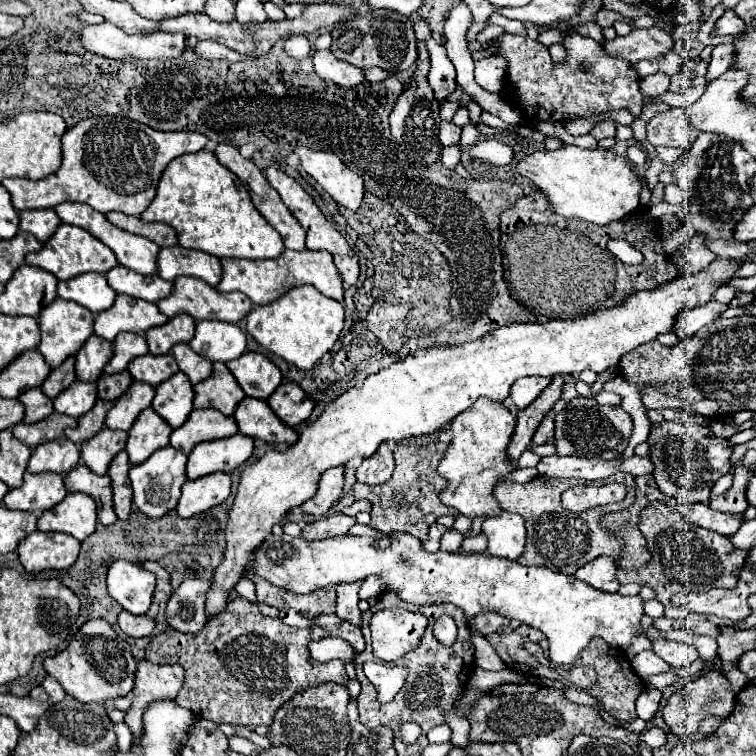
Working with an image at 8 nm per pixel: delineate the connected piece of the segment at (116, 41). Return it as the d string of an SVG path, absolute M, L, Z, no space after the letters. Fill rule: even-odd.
M98 23L98 25L86 25L82 31L78 31L78 41L82 43L82 47L94 55L102 55L102 57L110 57L110 59L124 59L128 55L134 55L138 59L180 59L182 51L184 51L184 35L182 33L164 33L164 31L156 31L156 33L134 33L128 35L124 33L120 27L112 25L112 23Z

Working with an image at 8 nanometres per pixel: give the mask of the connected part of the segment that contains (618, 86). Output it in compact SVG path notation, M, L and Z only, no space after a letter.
M504 33L500 41L502 41L500 49L494 51L494 55L502 55L508 59L506 79L512 89L510 99L524 113L530 113L532 109L530 123L566 121L566 119L590 117L614 109L628 109L634 117L640 117L642 107L652 101L652 99L642 99L640 79L632 69L632 65L622 59L606 55L602 51L602 45L590 37L566 35L564 47L568 51L568 57L566 63L558 67L552 65L548 47L530 37Z

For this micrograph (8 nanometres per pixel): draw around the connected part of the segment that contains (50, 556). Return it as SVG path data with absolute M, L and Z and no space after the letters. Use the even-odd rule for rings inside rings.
M34 531L18 545L20 563L30 575L48 569L68 569L80 551L80 541L64 533Z

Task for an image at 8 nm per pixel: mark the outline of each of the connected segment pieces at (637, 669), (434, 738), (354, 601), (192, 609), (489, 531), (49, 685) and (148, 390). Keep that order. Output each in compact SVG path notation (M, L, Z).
M644 651L640 655L636 655L632 659L632 669L638 677L650 677L650 675L658 675L658 673L668 673L670 665L666 661L662 661L660 657L656 657L652 651Z
M440 725L428 731L428 741L430 743L444 743L450 739L450 727L448 725Z
M362 581L336 587L336 595L338 595L336 615L342 621L348 621L356 627L360 627L360 623L362 623L362 613L358 609L358 589L360 589L360 585L362 585Z
M194 577L186 579L178 589L174 589L166 607L168 625L176 631L198 633L208 621L204 611L208 589L210 589L210 581L194 579Z
M502 511L498 517L488 517L482 523L482 531L488 537L488 553L506 559L518 559L524 551L526 527L524 517Z
M46 677L44 679L44 683L42 683L42 687L46 689L46 693L50 695L50 701L62 701L64 697L66 697L66 691L64 691L64 687L54 679L54 677Z
M134 381L128 387L128 391L108 411L106 427L128 431L134 425L134 421L138 419L140 411L144 411L146 407L150 407L152 397L154 397L154 387L152 385Z

